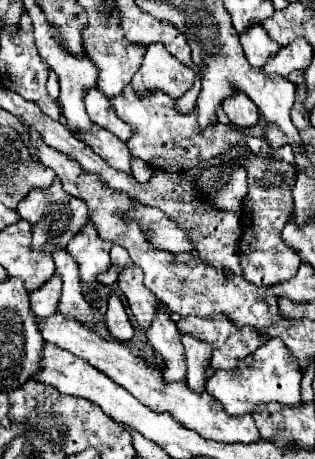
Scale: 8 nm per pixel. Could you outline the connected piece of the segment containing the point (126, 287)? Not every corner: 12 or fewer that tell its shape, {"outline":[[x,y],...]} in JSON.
{"outline":[[132,262],[120,272],[118,286],[142,330],[158,312],[154,294]]}

